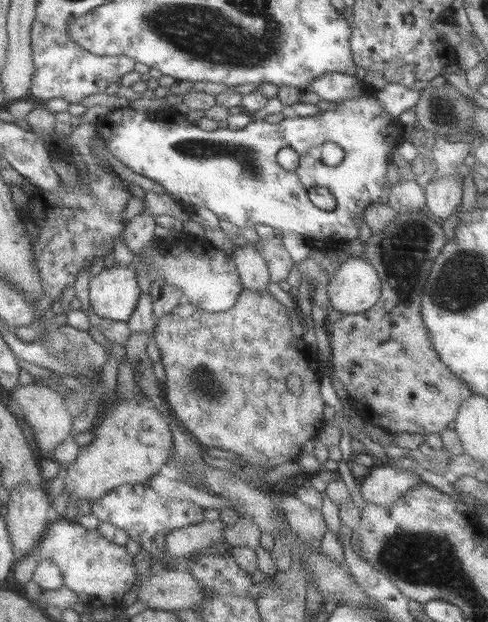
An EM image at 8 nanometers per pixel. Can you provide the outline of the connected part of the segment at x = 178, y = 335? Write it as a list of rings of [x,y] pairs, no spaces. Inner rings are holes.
[[[246,287],[238,303],[223,312],[209,312],[198,304],[183,302],[172,313],[158,319],[153,339],[164,355],[168,377],[166,396],[178,418],[202,445],[230,450],[253,465],[275,468],[298,461],[303,444],[315,440],[328,424],[325,419],[327,402],[321,394],[324,375],[318,353],[309,346],[309,342],[293,332],[287,306],[281,304],[270,291]],[[293,374],[303,380],[301,395],[287,388],[289,376]]]

